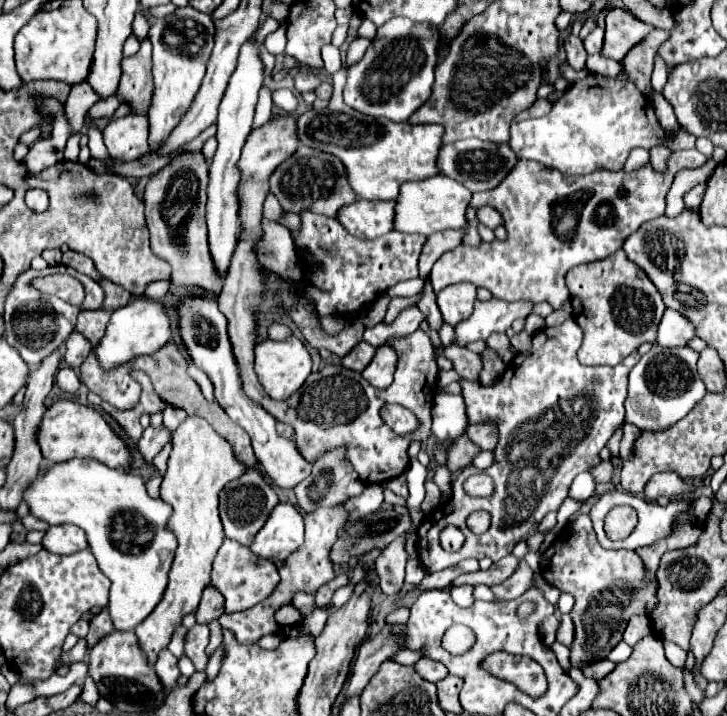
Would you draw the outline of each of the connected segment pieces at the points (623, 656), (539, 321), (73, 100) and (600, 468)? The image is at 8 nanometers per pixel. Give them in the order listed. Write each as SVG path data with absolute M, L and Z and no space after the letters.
M621 640L621 642L609 652L607 660L611 660L611 662L623 662L623 660L627 660L629 656L631 656L631 646Z
M535 314L527 316L525 328L523 328L527 334L537 334L541 328L545 328L545 318L541 318L541 316L535 316Z
M81 82L81 84L77 84L77 86L71 88L69 98L67 98L67 102L65 102L65 114L67 114L67 118L69 118L71 126L73 126L73 134L81 130L85 114L89 112L89 108L91 108L97 100L99 100L97 94L89 88L87 82Z
M605 447L599 453L601 462L597 466L591 468L590 473L594 477L596 483L608 483L612 481L614 468L610 462L610 452Z

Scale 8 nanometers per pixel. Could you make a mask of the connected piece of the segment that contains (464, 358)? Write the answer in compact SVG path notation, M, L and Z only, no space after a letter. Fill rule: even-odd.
M449 346L435 350L435 356L443 354L449 358L455 366L455 370L465 378L465 380L475 380L479 382L479 372L481 372L481 354L475 354L463 346Z

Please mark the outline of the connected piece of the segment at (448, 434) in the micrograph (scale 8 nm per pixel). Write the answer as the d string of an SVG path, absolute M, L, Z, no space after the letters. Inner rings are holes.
M441 390L435 396L431 414L433 414L433 436L435 436L433 458L437 465L445 465L450 445L443 447L441 442L457 440L465 432L465 426L467 426L467 412L465 412L463 396Z

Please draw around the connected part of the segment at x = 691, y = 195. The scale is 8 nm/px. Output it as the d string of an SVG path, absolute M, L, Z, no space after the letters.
M702 183L696 185L695 187L693 187L693 189L687 192L683 197L683 200L685 202L685 208L689 209L699 207L705 194L705 190L706 184Z

